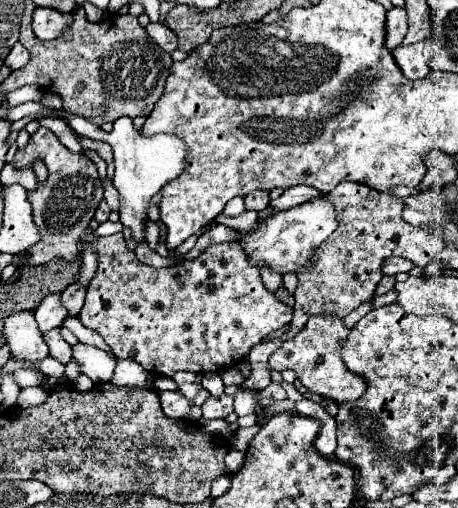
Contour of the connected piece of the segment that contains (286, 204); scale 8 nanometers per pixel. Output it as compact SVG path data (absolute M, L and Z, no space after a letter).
M292 186L288 190L284 190L284 194L276 200L270 202L270 206L274 210L288 210L288 208L294 208L294 206L300 206L304 202L310 202L310 200L316 200L320 196L320 192L316 188L310 188L310 186Z

